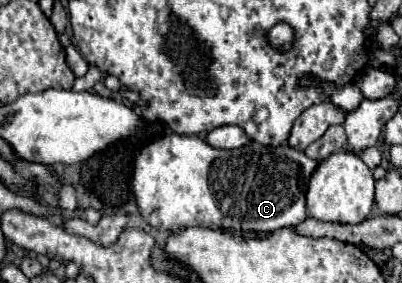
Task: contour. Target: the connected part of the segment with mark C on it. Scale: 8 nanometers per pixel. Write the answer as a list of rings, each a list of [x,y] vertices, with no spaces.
[[[168,134],[138,152],[134,158],[130,186],[142,218],[158,230],[174,232],[190,226],[202,226],[232,232],[272,232],[282,226],[298,226],[306,220],[306,190],[316,164],[316,160],[290,148],[288,144],[262,146],[252,142],[250,146],[220,150],[208,146],[200,136]]]

